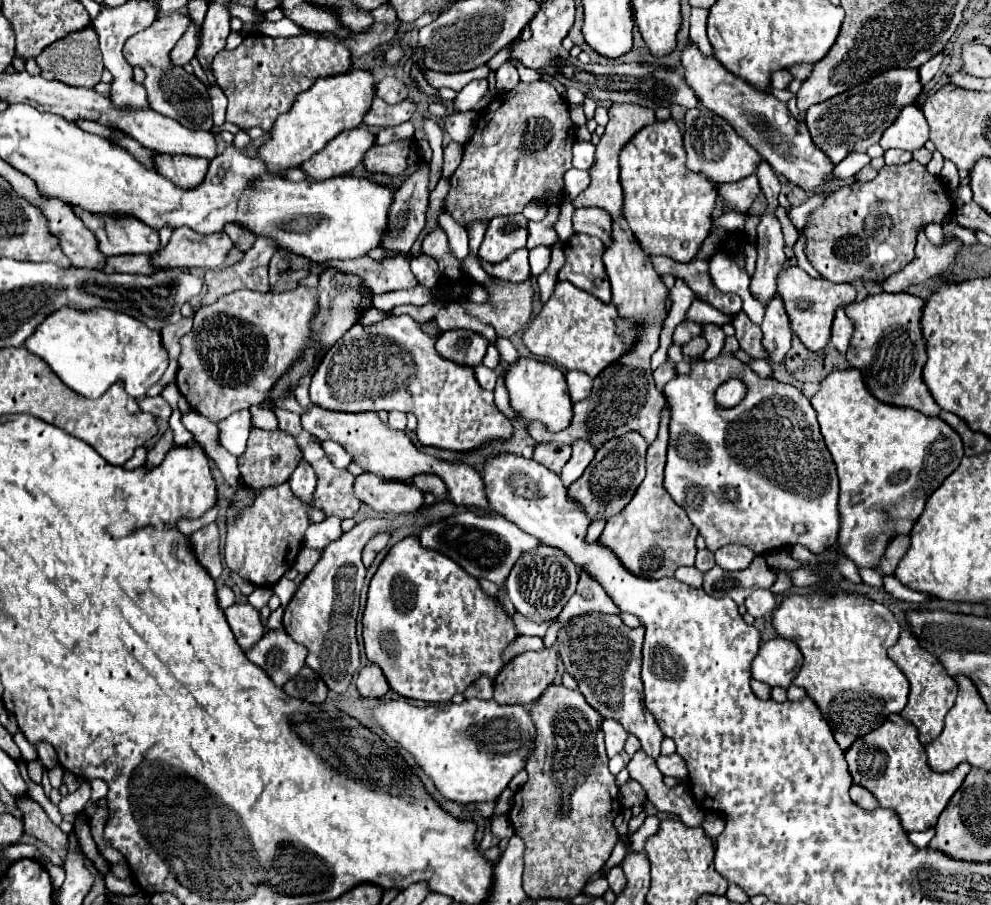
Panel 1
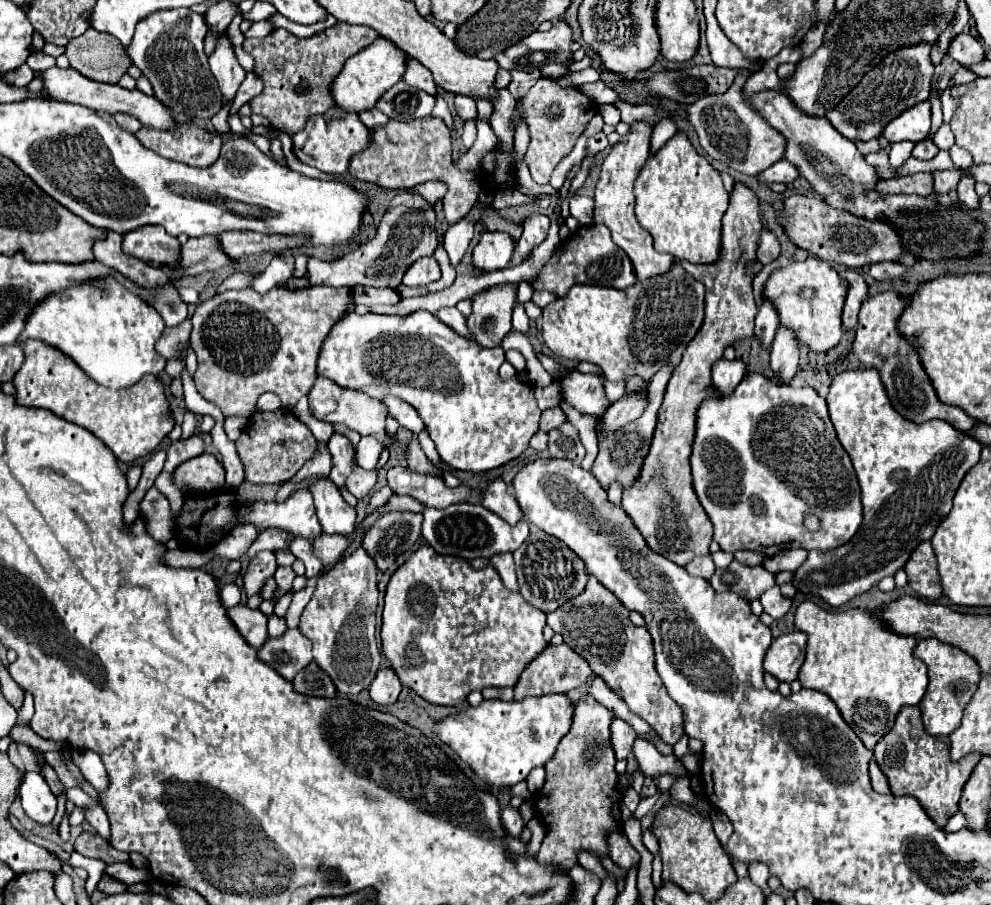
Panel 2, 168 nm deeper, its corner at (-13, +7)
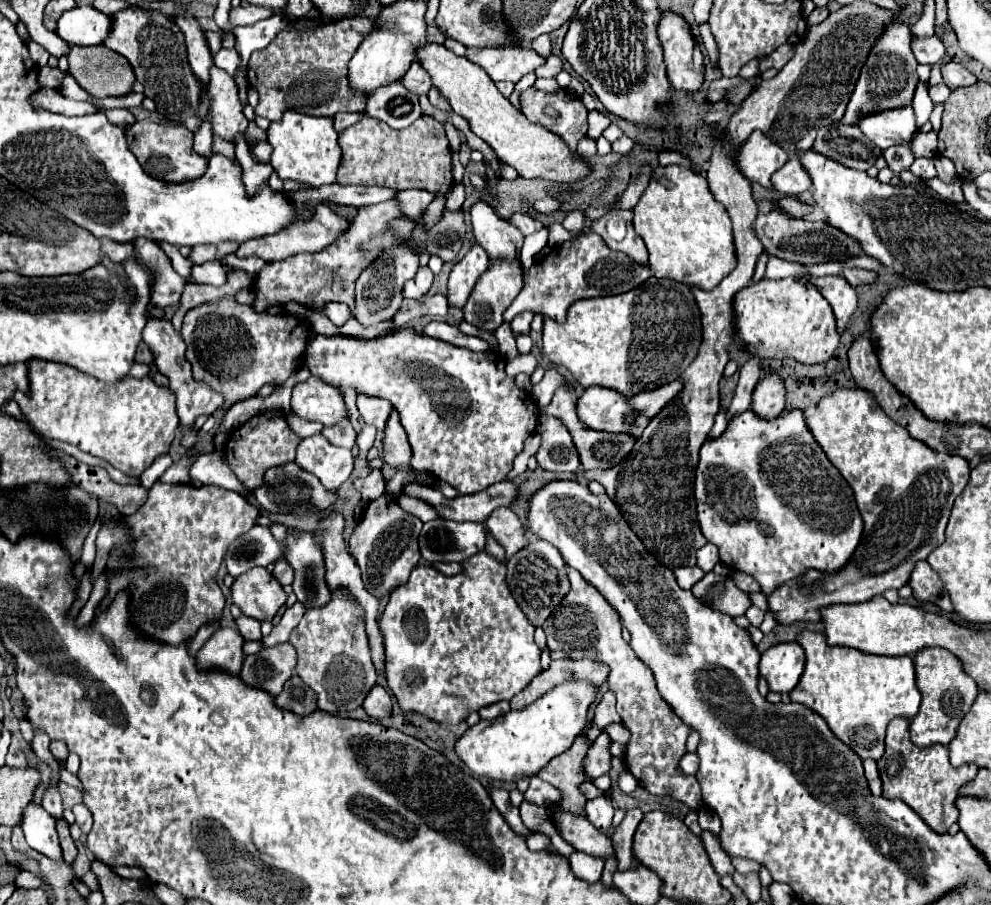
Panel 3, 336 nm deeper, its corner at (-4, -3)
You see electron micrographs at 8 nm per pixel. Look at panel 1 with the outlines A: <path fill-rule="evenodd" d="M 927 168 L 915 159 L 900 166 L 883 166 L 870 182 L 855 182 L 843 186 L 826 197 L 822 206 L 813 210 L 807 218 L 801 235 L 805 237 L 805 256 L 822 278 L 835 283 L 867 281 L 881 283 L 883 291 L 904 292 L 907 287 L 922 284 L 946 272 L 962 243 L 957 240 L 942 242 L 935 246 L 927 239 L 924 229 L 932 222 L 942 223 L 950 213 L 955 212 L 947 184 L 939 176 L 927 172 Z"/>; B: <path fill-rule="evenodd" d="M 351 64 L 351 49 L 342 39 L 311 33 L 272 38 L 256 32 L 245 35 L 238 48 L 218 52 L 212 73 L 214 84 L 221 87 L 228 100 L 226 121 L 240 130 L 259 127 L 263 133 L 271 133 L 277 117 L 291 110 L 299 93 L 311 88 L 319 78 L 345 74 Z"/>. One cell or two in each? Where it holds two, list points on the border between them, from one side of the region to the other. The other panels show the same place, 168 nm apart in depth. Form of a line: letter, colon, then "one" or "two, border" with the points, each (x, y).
A: two, border (924, 228), (922, 227), (917, 233), (913, 258), (910, 262), (889, 275), (882, 283)
B: one

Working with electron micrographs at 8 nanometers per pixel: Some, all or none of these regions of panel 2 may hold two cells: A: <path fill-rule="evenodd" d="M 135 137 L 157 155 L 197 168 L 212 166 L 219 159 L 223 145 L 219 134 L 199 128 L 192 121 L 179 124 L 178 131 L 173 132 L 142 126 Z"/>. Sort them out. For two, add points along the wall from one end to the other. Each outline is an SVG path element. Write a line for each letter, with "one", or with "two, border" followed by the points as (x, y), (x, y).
A: one

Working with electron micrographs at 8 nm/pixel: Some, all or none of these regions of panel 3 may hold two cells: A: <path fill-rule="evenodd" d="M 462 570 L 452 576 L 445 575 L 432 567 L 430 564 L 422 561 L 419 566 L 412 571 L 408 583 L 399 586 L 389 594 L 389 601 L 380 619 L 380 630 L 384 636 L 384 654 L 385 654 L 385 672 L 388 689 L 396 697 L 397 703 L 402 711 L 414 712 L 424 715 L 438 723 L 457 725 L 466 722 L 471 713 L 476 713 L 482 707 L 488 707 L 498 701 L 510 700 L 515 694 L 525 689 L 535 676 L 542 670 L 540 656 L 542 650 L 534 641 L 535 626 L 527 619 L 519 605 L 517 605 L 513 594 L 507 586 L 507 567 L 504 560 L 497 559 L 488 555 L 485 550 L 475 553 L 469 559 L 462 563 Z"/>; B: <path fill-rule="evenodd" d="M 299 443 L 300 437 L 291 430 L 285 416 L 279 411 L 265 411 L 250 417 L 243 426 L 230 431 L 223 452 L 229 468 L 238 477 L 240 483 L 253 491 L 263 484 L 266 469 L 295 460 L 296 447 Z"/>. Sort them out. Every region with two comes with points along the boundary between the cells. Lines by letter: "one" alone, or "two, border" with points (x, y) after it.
A: one
B: one

